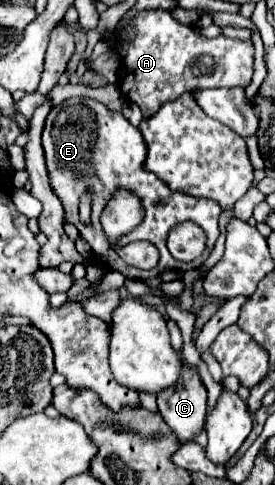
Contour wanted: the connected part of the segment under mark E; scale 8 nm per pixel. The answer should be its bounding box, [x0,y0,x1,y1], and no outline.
[42,96,220,278]

